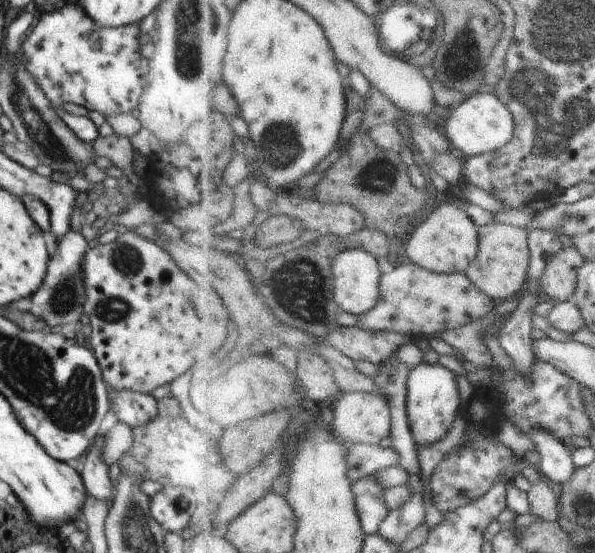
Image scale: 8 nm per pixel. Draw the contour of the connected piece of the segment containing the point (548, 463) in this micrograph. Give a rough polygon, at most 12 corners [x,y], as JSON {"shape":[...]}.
{"shape":[[538,430],[531,439],[541,469],[565,485],[576,472],[574,453],[556,435]]}

